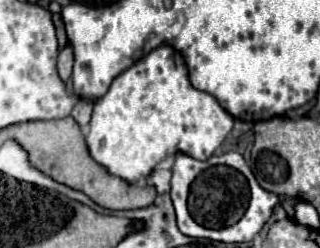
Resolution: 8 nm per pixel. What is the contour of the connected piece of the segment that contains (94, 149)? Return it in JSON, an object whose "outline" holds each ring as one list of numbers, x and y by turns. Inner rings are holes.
{"outline":[[160,45,132,67,120,73,106,95,94,99,90,133,86,137,90,155,112,175,134,183,162,159,186,153,198,160,211,157,232,131,234,117,220,103,192,87,184,57,170,45]]}

